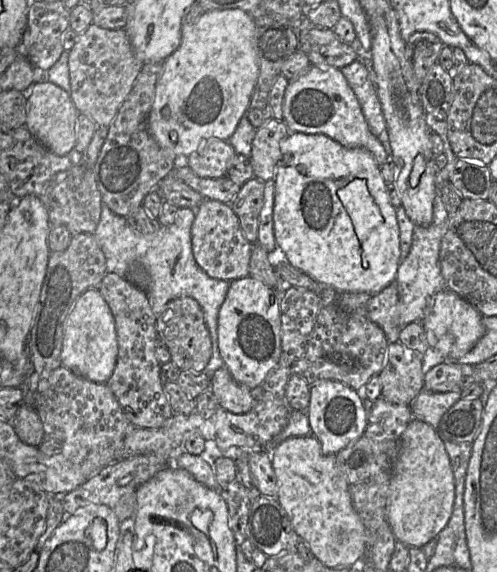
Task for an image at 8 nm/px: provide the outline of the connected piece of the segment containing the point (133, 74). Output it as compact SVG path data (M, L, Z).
M92 23L83 33L78 34L69 51L68 65L70 96L78 113L89 117L97 127L109 127L132 90L144 63L137 57L125 29L105 29Z

